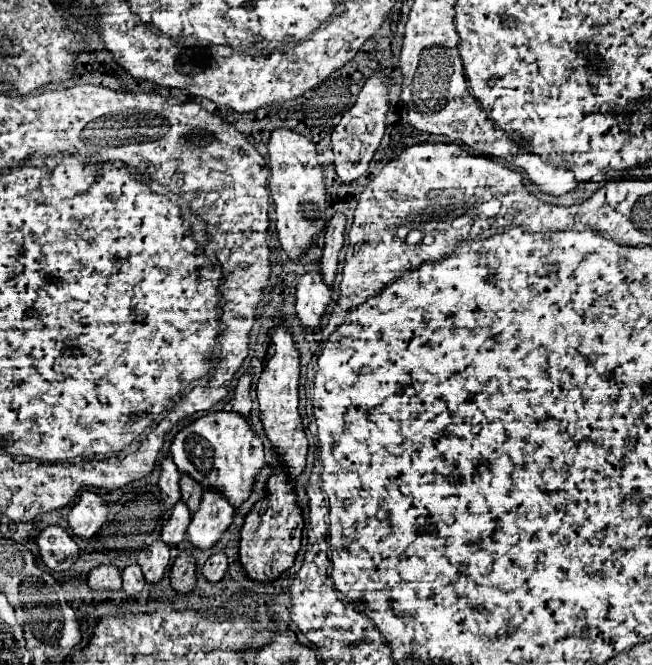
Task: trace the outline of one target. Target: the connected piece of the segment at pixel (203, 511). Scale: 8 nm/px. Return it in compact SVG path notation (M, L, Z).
M213 489L203 491L203 501L197 513L191 517L191 525L187 529L189 543L197 549L211 549L221 535L229 529L233 521L233 507Z

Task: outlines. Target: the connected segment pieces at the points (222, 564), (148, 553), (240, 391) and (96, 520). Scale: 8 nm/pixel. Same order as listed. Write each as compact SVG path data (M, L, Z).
M215 553L215 555L211 555L211 557L207 559L207 563L203 565L201 575L203 575L207 581L217 583L217 581L223 579L225 571L227 571L227 557L225 557L225 553Z
M157 539L151 547L139 551L137 565L141 567L143 577L149 585L159 583L165 575L167 565L169 565L169 547L161 539Z
M243 375L235 387L235 395L231 397L231 401L227 401L227 405L223 407L225 411L237 411L241 413L245 419L249 419L249 411L251 411L251 397L249 397L249 389L251 389L251 377Z
M85 491L79 497L79 501L73 505L67 521L75 537L91 539L105 523L107 513L109 513L109 505L97 493Z

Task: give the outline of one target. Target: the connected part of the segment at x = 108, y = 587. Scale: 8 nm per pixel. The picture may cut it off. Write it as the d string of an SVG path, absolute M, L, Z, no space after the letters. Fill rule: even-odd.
M113 565L95 567L89 573L87 585L93 591L117 591L117 589L121 589L121 571L117 567L113 567Z

